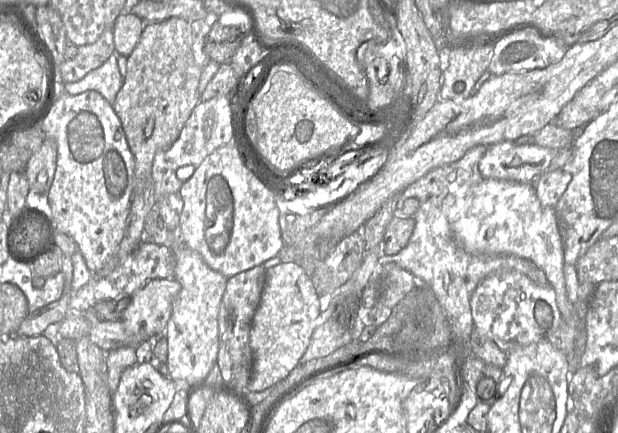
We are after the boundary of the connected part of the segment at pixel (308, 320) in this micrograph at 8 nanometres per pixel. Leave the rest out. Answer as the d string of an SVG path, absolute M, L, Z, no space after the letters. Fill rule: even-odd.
M281 262L267 269L260 303L250 328L253 366L247 386L249 391L263 391L290 374L309 346L320 313L319 295L302 267L293 262Z

